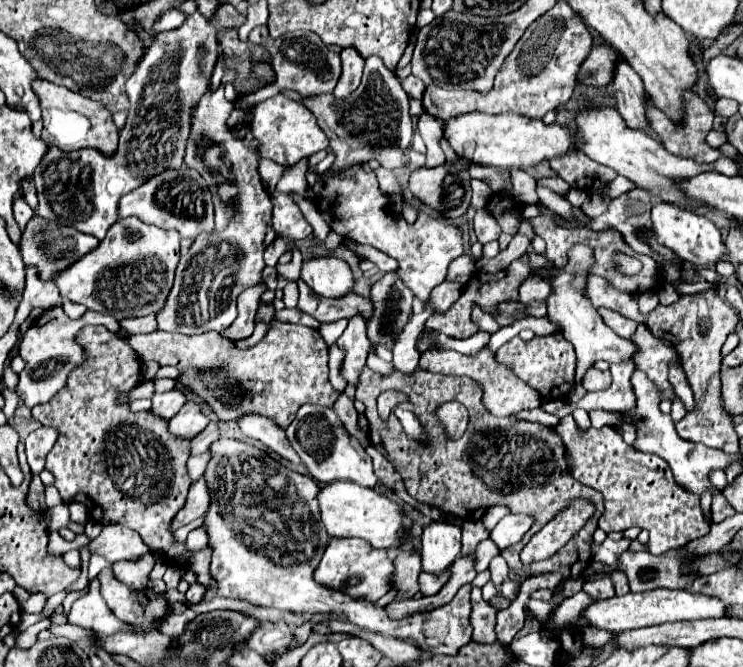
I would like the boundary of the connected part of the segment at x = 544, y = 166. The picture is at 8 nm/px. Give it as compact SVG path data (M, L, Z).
M542 161L539 165L535 167L527 168L527 172L533 174L534 178L537 180L543 177L555 177L557 173L551 169L549 161Z

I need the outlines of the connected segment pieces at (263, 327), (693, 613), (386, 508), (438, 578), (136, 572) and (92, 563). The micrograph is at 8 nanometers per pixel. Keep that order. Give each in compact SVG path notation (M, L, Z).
M257 322L251 337L249 337L249 339L243 339L241 343L235 343L235 347L237 347L237 349L249 349L249 347L257 345L257 343L263 339L268 330L268 327L269 326L263 322Z
M653 589L643 593L629 591L623 597L613 597L605 601L595 601L583 611L583 617L597 629L607 631L629 631L641 627L663 625L669 621L687 621L687 619L705 619L705 617L725 617L727 605L721 599L703 593L691 593L687 589Z
M335 481L323 485L319 493L319 505L323 525L327 527L327 533L331 537L359 537L369 541L377 549L399 547L403 543L403 537L399 533L409 533L413 527L413 523L405 523L405 513L399 503L351 481Z
M447 567L447 571L443 571L443 575L421 573L421 577L419 577L419 589L421 589L423 595L435 595L439 589L443 589L443 585L447 583L449 577L451 577L451 567Z
M147 553L143 559L137 559L137 561L115 563L113 571L115 571L115 577L121 579L125 585L143 589L149 583L149 573L153 567L155 567L155 557Z
M92 554L88 566L89 584L101 570L109 566L111 566L111 564L105 558L97 554Z

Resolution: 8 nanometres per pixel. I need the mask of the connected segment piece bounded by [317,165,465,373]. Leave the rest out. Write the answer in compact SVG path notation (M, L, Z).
M353 165L341 171L335 169L329 175L319 193L318 210L324 211L330 201L333 201L331 213L339 221L333 223L333 231L345 239L369 245L393 257L399 263L399 279L403 279L403 283L413 291L413 295L425 305L423 313L413 315L393 343L393 365L403 373L413 373L419 365L419 353L415 349L415 343L425 327L425 321L435 313L435 309L431 307L431 291L445 281L449 263L465 253L463 231L453 221L433 219L425 213L419 213L417 221L409 225L403 217L397 217L391 211L393 199L379 191L375 173L363 173L363 165Z

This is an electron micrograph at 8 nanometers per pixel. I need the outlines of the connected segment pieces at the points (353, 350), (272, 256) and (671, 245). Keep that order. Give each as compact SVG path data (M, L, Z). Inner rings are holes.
M359 315L349 321L349 325L347 325L345 333L339 337L337 345L345 351L343 377L347 379L347 383L357 385L359 373L365 367L367 353L371 347L371 341L367 339L367 327Z
M274 191L271 193L271 201L273 201L271 225L277 239L265 249L263 259L269 267L275 267L279 257L287 251L293 251L295 243L299 239L309 237L313 229L288 194Z
M659 201L659 203L655 203L655 207L651 211L651 219L653 219L653 231L655 231L657 241L663 247L671 249L683 261L689 261L697 267L715 265L727 253L727 247L721 241L721 233L717 229L717 225L709 217L699 215L697 211L679 207L675 203Z

